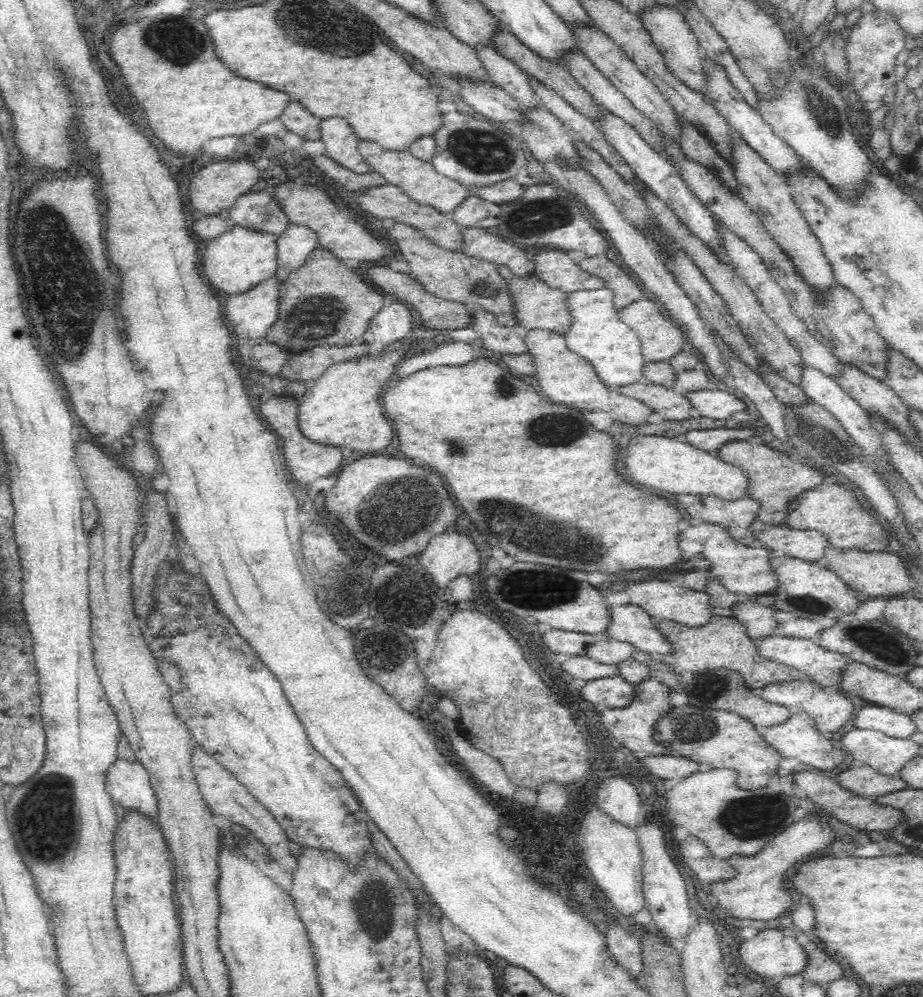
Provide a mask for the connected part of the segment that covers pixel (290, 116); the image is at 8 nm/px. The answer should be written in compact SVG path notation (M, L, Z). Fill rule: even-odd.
M291 101L280 120L287 130L306 140L321 140L323 119L316 118L300 101Z

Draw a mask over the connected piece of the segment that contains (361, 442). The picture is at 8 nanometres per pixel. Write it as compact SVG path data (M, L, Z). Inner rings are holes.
M412 338L395 341L373 353L356 355L328 366L299 399L298 418L302 432L322 444L348 446L356 451L375 453L374 450L388 446L394 438L396 424L386 415L382 388L394 378L400 363L420 343Z

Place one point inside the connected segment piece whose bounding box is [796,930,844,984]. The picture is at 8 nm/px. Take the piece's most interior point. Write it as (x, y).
(824, 967)

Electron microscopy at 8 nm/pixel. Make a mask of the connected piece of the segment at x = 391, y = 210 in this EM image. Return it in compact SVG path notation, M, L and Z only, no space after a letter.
M388 184L386 186L380 186L380 188L372 188L372 190L358 195L358 204L379 219L396 218L400 223L418 227L418 229L424 231L434 242L451 251L462 251L462 248L464 248L463 226L458 224L454 217L450 218L450 216L446 216L446 213L440 211L438 207L434 207L434 205L418 203L402 187Z

